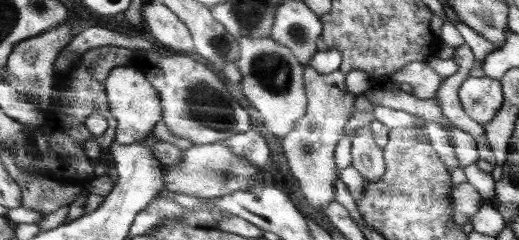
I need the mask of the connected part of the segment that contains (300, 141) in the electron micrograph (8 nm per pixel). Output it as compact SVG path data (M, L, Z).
M308 65L303 77L306 81L307 113L298 121L295 130L282 137L282 147L306 201L312 207L324 210L334 201L334 180L338 178L339 171L335 166L335 147L347 132L357 96L346 90L345 74L339 69L322 75Z

